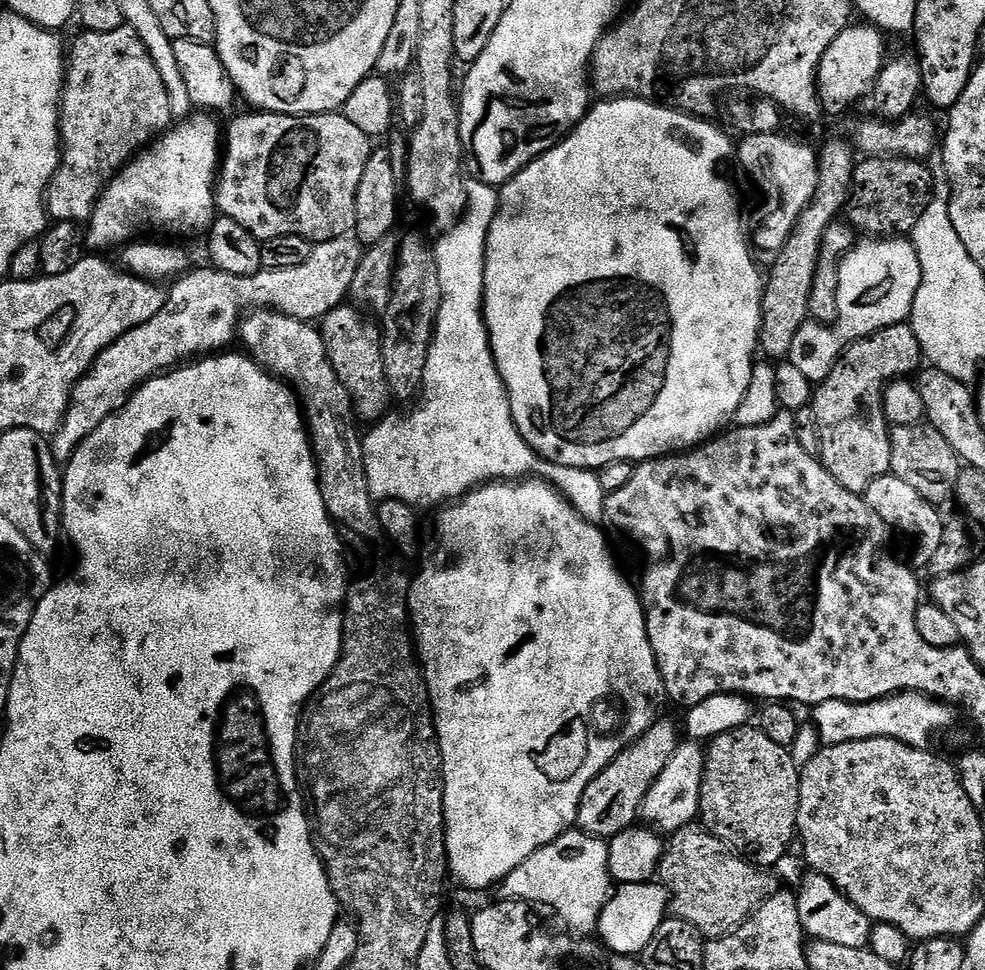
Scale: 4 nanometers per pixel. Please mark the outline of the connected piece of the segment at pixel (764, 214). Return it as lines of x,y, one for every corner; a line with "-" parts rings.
780,132
745,135
739,141
734,156
744,167
744,172
756,183
760,201
756,204
756,229
751,229
750,244
757,253
765,252
768,258
775,257
786,244
802,210
812,200
818,186
818,152
796,140
787,140

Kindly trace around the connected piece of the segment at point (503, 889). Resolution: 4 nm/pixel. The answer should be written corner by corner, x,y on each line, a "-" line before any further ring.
569,830
554,842
542,846
518,870
514,870
499,885
501,897
523,900
525,904
539,906
545,904
553,908
576,934
588,934
597,927
597,919
605,901
610,895
608,874
608,846
579,830

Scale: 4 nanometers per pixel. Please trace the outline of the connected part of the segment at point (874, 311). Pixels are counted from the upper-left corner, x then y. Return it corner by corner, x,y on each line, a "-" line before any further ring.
872,238
863,244
857,243
851,252
844,255
843,260
840,262
840,273
838,274
838,310
840,315
837,316
835,324
829,326
827,324
818,324
815,322
805,322
798,330
798,334
794,334
794,342
790,342
790,350
786,357
787,363
794,365
795,369
808,379
812,386
818,386
830,374
830,370
836,365
836,359
844,353
845,348
848,347
850,341
861,340
870,334
874,334
883,328
889,328
895,324
905,323
911,317
912,307
914,306
914,298
918,294
918,286
922,280
922,266
918,262
918,254
914,250
911,239
908,238

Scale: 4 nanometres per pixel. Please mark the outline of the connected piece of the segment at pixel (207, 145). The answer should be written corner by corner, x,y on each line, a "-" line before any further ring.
196,115
169,128
113,176
86,224
89,249
116,250
152,234
148,232
196,236
211,228
218,216
215,191
222,167
222,128
211,115

